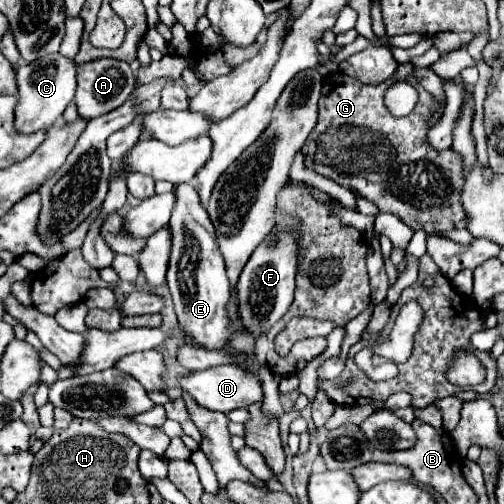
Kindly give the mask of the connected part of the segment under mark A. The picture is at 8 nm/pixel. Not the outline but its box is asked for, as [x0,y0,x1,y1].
[76,59,136,119]

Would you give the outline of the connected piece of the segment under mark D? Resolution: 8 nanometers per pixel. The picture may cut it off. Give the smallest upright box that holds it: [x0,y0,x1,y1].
[180,365,264,413]

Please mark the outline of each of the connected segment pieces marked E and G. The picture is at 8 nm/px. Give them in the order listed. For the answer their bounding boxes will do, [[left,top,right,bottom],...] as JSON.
[[166,185,230,349],[302,73,468,235]]

